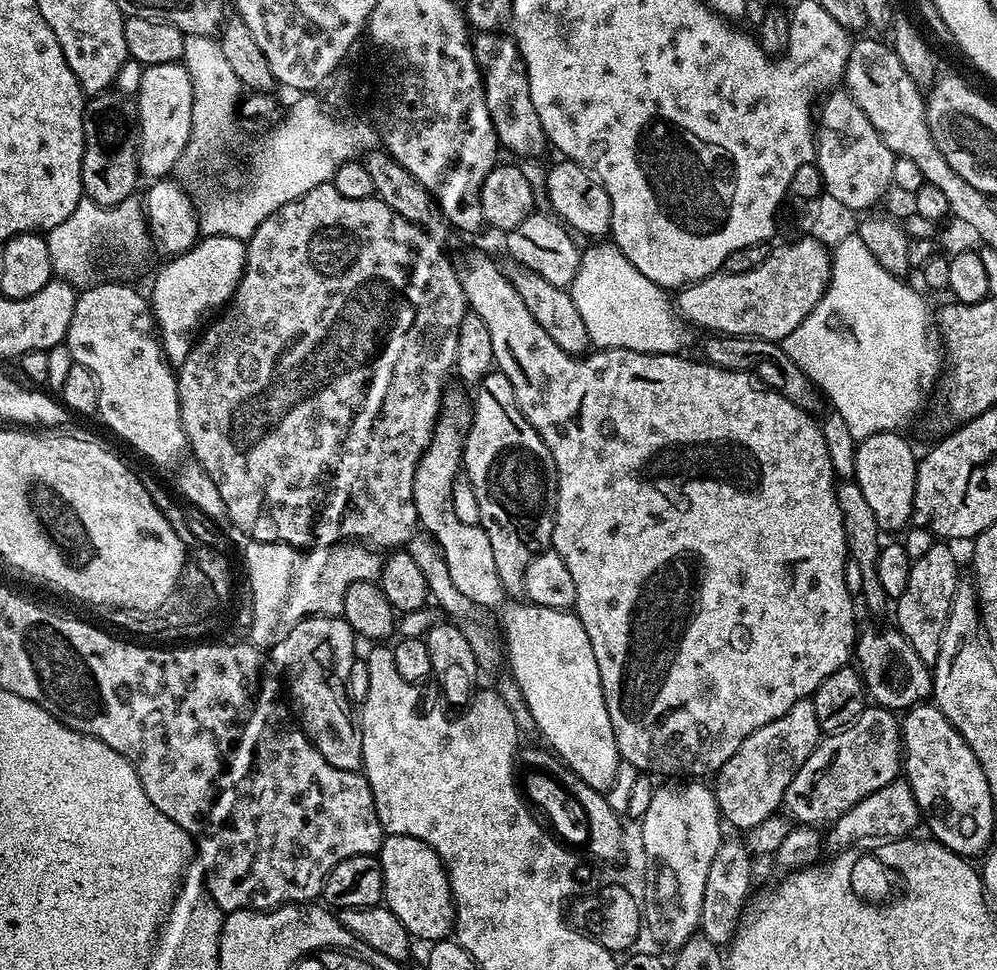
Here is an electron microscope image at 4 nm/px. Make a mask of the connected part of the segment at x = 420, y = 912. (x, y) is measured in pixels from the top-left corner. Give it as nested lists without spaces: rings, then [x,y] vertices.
[[[385,835],[378,855],[384,879],[383,903],[394,914],[394,918],[398,918],[398,922],[402,922],[402,926],[406,926],[409,936],[417,941],[428,940],[427,942],[451,937],[456,922],[456,907],[452,901],[448,872],[444,869],[444,862],[440,855],[429,844],[418,838],[390,835]]]

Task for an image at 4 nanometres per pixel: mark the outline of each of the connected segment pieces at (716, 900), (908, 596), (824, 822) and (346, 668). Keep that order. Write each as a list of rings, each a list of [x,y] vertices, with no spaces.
[[[725,839],[721,841],[718,853],[714,854],[710,864],[699,929],[701,935],[719,948],[731,943],[739,927],[752,884],[752,863],[754,860],[751,852],[741,839],[740,841]]]
[[[933,542],[930,550],[922,554],[922,558],[912,561],[910,582],[906,582],[906,590],[895,597],[895,627],[914,646],[914,654],[922,658],[929,666],[935,665],[938,650],[942,642],[942,634],[946,630],[946,622],[950,618],[950,606],[954,598],[954,590],[961,579],[960,568],[956,565],[956,556],[944,542]]]
[[[879,706],[865,707],[864,713],[848,728],[841,728],[839,732],[825,735],[817,744],[816,749],[802,762],[798,774],[786,786],[786,794],[782,805],[783,811],[796,824],[810,824],[813,826],[828,826],[838,819],[850,806],[862,802],[866,794],[874,794],[882,786],[897,779],[902,772],[902,745],[900,742],[900,720],[891,708]]]
[[[308,616],[292,627],[287,638],[281,643],[280,650],[284,652],[284,674],[286,688],[291,703],[298,704],[298,722],[306,737],[311,740],[317,750],[332,766],[340,770],[357,772],[363,767],[362,736],[357,723],[350,714],[351,703],[348,698],[348,682],[350,667],[356,659],[354,653],[356,635],[352,627],[342,616]]]

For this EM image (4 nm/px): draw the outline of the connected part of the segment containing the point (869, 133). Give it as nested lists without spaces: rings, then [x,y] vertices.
[[[832,90],[825,96],[828,97],[821,104],[819,101],[818,115],[814,120],[814,164],[820,167],[820,176],[824,179],[823,191],[852,209],[868,208],[883,198],[887,188],[893,187],[896,156],[886,146],[886,142],[878,138],[878,130],[870,126],[870,118],[858,110],[858,102],[854,102],[847,91]]]

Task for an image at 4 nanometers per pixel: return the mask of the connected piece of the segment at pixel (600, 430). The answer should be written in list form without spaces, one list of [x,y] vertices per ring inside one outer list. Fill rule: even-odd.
[[[472,252],[461,264],[458,264],[458,275],[460,285],[464,291],[464,296],[468,299],[471,311],[486,322],[486,330],[490,330],[490,343],[494,346],[494,364],[506,378],[510,378],[510,386],[514,386],[514,394],[518,398],[518,406],[522,414],[534,426],[534,430],[546,442],[550,454],[554,458],[556,467],[556,521],[552,531],[551,547],[566,562],[566,567],[570,570],[570,575],[574,578],[574,594],[576,595],[576,607],[574,609],[576,617],[582,622],[586,630],[586,638],[590,638],[590,646],[594,646],[594,662],[598,662],[598,674],[602,678],[602,690],[606,698],[606,710],[610,714],[610,726],[614,726],[614,738],[620,751],[620,759],[625,764],[633,764],[644,774],[655,774],[661,772],[664,778],[704,778],[704,775],[715,774],[726,761],[736,753],[738,746],[754,734],[754,730],[762,730],[770,722],[782,718],[800,700],[811,697],[813,692],[834,674],[834,670],[845,667],[853,659],[854,649],[858,639],[858,627],[856,628],[856,608],[852,605],[854,593],[846,586],[844,577],[844,565],[848,563],[850,557],[846,546],[846,530],[842,530],[842,510],[838,510],[838,498],[836,497],[836,486],[838,477],[830,462],[830,454],[826,454],[826,438],[822,438],[822,430],[815,415],[803,412],[794,402],[790,402],[782,394],[773,392],[772,389],[761,386],[756,377],[749,372],[735,372],[726,370],[713,364],[706,364],[699,359],[687,360],[684,354],[665,354],[656,356],[652,352],[635,352],[625,348],[602,348],[592,350],[583,358],[572,356],[538,322],[534,322],[534,314],[526,310],[526,302],[522,302],[518,290],[508,281],[508,275],[504,273],[503,267],[495,264],[484,252]]]

